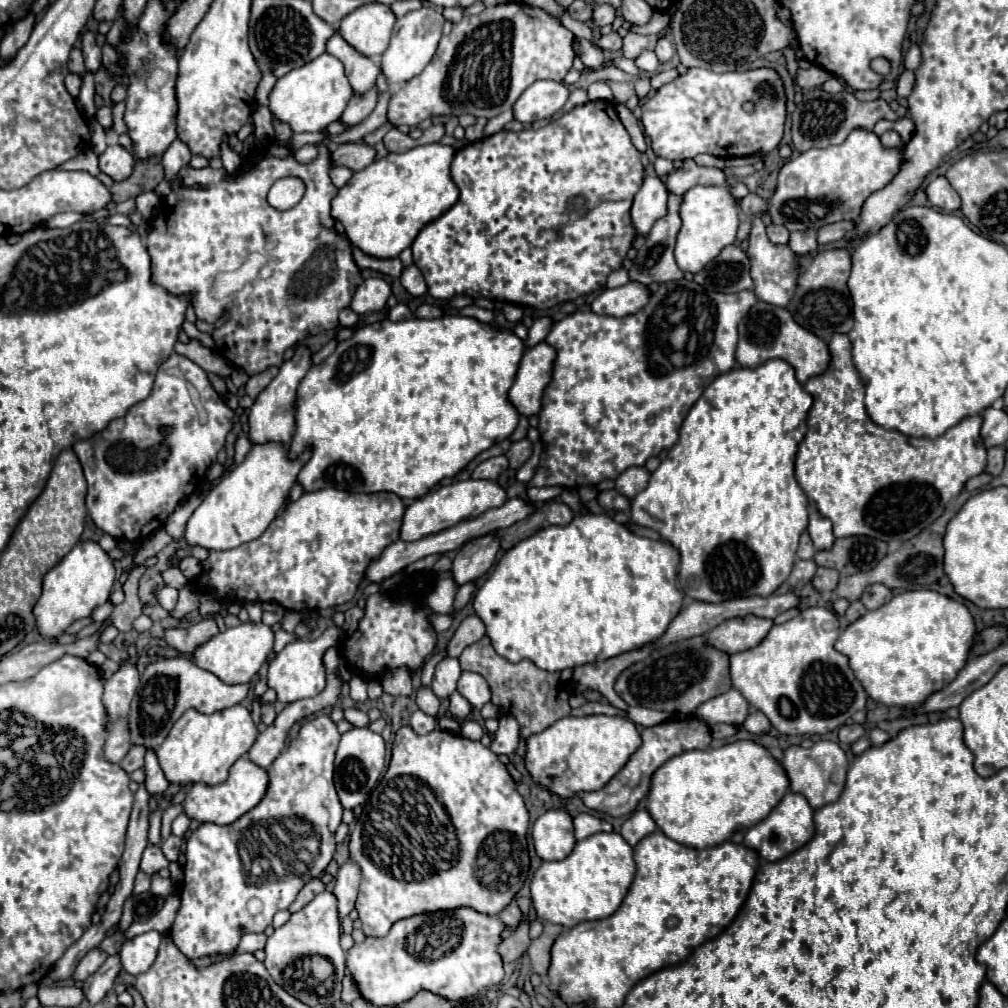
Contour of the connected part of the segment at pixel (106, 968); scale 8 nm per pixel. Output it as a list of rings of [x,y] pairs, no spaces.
[[[114,953],[114,955],[108,955],[108,959],[102,963],[102,967],[84,981],[82,989],[84,989],[86,999],[92,1005],[96,1005],[98,1001],[102,1001],[102,997],[112,989],[116,977],[120,973],[120,969],[122,969],[120,957],[118,957],[118,953]]]

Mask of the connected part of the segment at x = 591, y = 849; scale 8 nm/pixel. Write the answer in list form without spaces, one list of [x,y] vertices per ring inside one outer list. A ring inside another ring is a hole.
[[[596,833],[592,837],[586,837],[584,841],[578,841],[574,851],[562,859],[562,861],[552,861],[552,863],[542,863],[530,883],[532,891],[532,905],[542,921],[564,925],[564,927],[576,927],[578,923],[584,921],[594,921],[594,919],[606,919],[610,917],[622,903],[632,879],[636,873],[636,865],[632,859],[632,847],[624,841],[620,833]]]

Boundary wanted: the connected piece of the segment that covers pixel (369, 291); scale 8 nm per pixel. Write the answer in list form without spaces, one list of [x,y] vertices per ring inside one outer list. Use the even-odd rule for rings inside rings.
[[[370,277],[356,289],[350,309],[356,311],[358,315],[374,313],[384,309],[388,297],[390,297],[390,285],[382,277]]]

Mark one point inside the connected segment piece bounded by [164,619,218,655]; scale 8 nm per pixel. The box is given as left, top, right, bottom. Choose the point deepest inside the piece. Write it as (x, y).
(184, 640)

